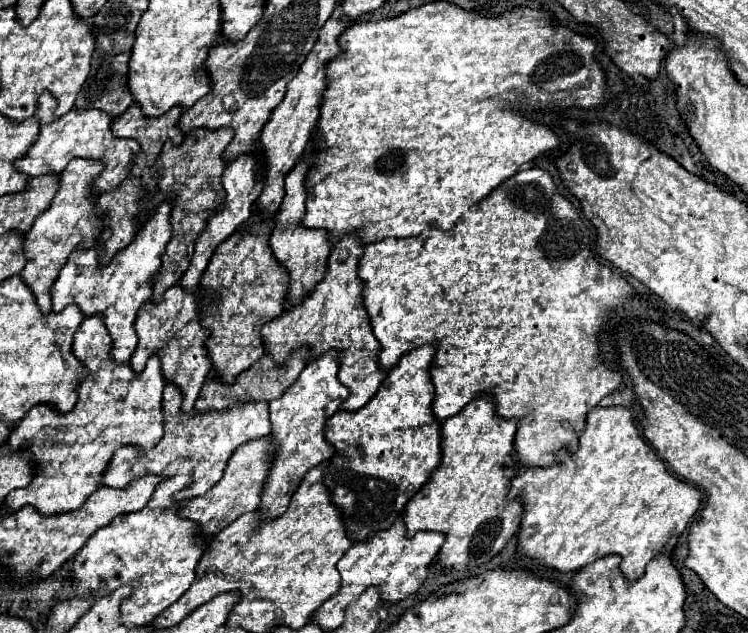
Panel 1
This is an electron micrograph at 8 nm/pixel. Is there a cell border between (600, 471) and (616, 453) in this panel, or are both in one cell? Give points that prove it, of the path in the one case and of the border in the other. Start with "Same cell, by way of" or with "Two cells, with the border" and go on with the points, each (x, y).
Same cell, by way of (604, 461)

